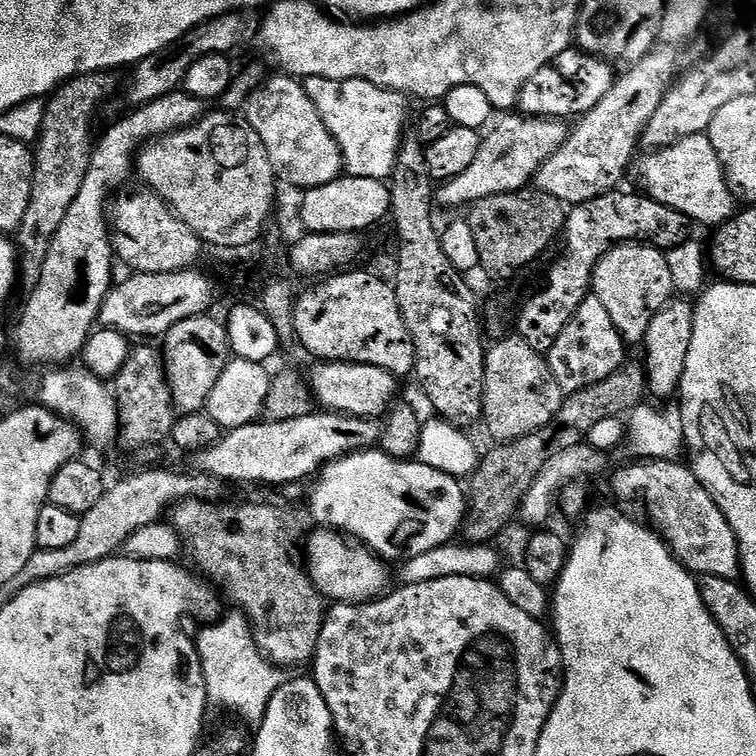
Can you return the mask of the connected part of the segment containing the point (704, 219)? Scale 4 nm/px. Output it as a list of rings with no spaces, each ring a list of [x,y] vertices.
[[[707,135],[682,138],[670,146],[657,148],[647,154],[649,156],[641,155],[635,161],[634,172],[636,168],[636,176],[644,187],[641,189],[653,200],[662,202],[662,206],[678,210],[689,221],[696,223],[697,220],[698,223],[705,224],[708,230],[715,230],[732,219],[738,201],[728,189],[724,168],[718,162],[718,156],[714,154]]]

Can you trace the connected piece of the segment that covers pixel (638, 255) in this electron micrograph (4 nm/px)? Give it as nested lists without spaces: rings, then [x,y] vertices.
[[[617,244],[594,266],[590,292],[602,302],[622,339],[629,345],[639,345],[646,326],[673,299],[676,287],[674,278],[670,278],[667,255],[661,249],[647,244]]]

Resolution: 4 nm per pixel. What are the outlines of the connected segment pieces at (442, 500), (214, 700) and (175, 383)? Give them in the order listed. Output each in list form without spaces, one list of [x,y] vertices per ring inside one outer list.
[[[365,450],[362,452],[351,452],[348,456],[341,456],[339,460],[334,460],[330,464],[324,465],[315,477],[316,485],[312,488],[312,493],[308,496],[308,508],[312,511],[312,516],[317,521],[319,527],[330,528],[333,532],[342,532],[345,536],[361,543],[365,548],[375,552],[381,560],[385,562],[403,561],[409,556],[417,556],[418,554],[426,554],[426,550],[434,550],[438,546],[449,543],[453,539],[452,536],[461,531],[464,527],[464,518],[468,514],[468,497],[466,488],[457,477],[446,474],[442,470],[434,470],[430,466],[413,462],[412,460],[396,460],[393,456],[388,456],[379,450]]]
[[[232,611],[228,617],[225,615],[201,627],[204,629],[195,633],[194,647],[202,666],[209,705],[213,709],[225,708],[226,711],[233,712],[241,720],[237,720],[241,725],[258,726],[264,721],[274,694],[285,684],[286,672],[260,651],[252,637],[252,625],[243,612]]]
[[[212,314],[185,318],[183,322],[174,322],[174,326],[170,326],[162,343],[164,379],[168,395],[172,397],[172,407],[180,414],[205,411],[210,390],[214,390],[214,382],[222,378],[222,370],[226,370],[230,359],[225,321],[215,320]]]

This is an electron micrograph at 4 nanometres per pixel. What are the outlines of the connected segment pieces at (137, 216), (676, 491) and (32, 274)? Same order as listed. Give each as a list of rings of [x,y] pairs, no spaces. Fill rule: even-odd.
[[[139,191],[121,200],[113,199],[110,204],[110,239],[119,263],[121,260],[133,273],[150,274],[182,272],[185,268],[193,267],[200,256],[202,241],[155,192]]]
[[[637,459],[632,463],[636,464],[628,464],[613,474],[613,494],[620,500],[632,500],[637,496],[644,503],[651,527],[659,533],[683,568],[697,577],[717,576],[736,580],[740,576],[736,535],[691,467],[675,460]]]
[[[87,72],[85,76],[67,80],[47,97],[40,139],[34,145],[30,206],[26,206],[26,215],[14,233],[18,249],[18,280],[21,285],[25,284],[25,289],[38,286],[50,242],[54,234],[58,234],[58,226],[62,226],[62,218],[66,218],[70,202],[74,202],[74,198],[78,198],[78,190],[82,190],[82,178],[86,178],[88,164],[92,161],[92,123],[96,120],[96,111],[116,92],[114,77],[107,72]]]

